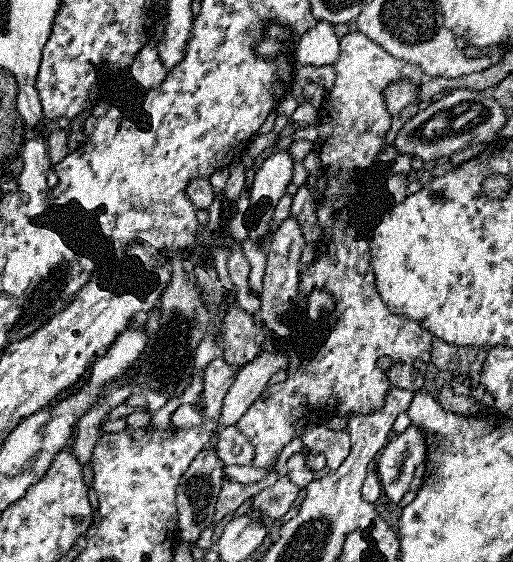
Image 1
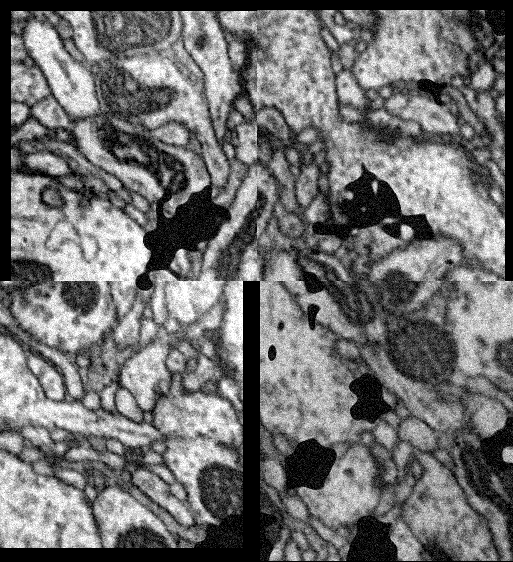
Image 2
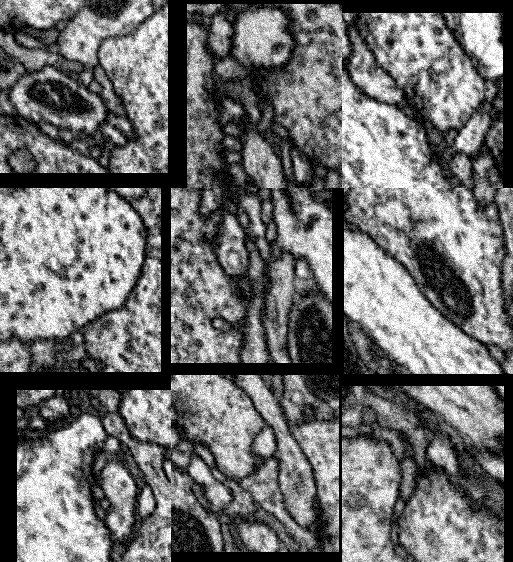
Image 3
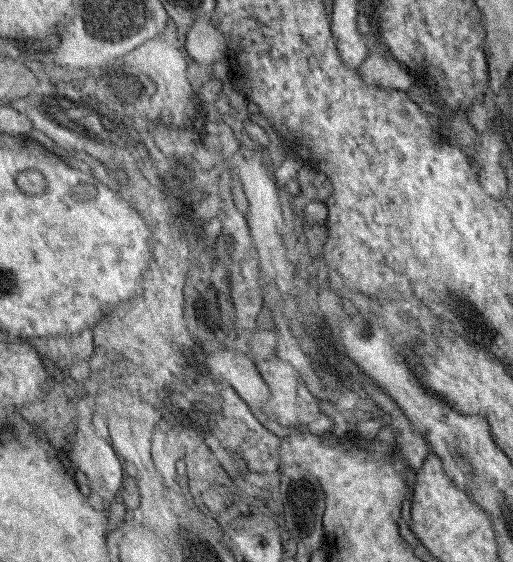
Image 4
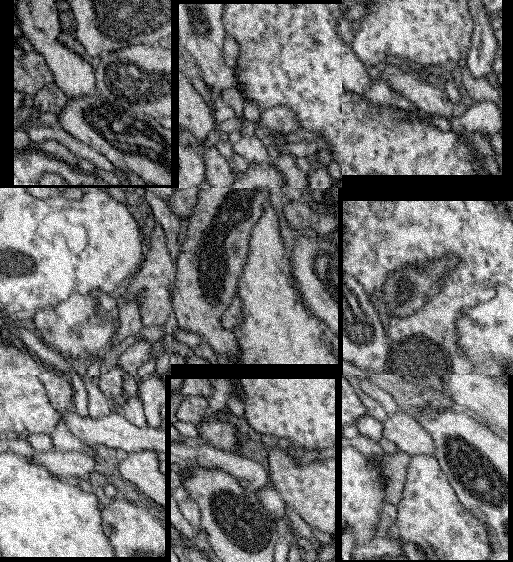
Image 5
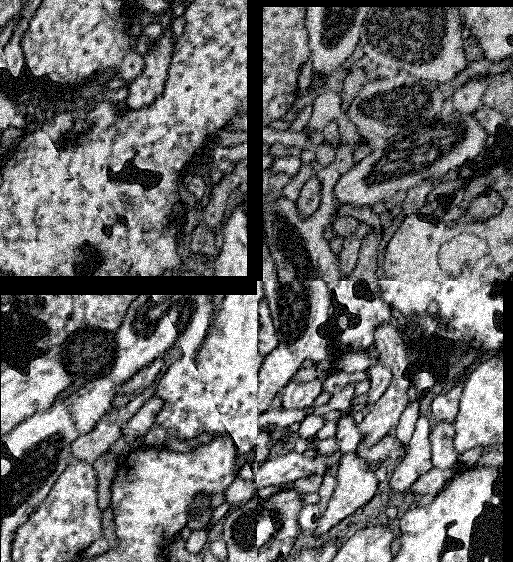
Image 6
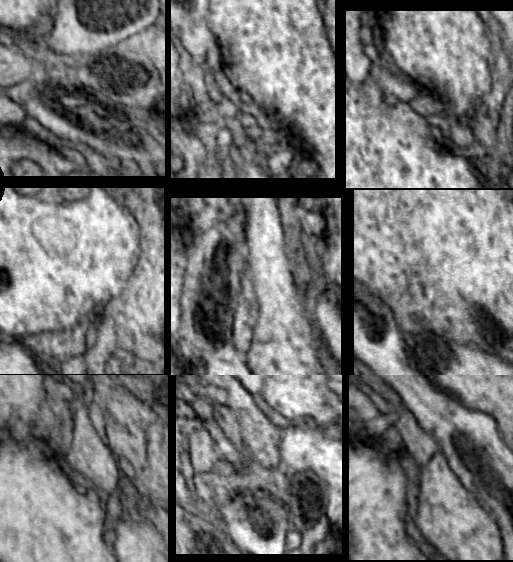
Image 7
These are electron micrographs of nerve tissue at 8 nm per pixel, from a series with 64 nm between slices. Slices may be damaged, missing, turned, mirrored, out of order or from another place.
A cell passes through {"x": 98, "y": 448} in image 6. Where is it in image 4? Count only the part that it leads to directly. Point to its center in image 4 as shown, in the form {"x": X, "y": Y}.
{"x": 413, "y": 448}

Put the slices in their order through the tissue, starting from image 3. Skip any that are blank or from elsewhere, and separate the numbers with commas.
3, 1, 4, 7, 6, 5, 2

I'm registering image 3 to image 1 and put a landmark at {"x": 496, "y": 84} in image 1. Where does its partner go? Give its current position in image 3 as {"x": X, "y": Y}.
{"x": 25, "y": 63}

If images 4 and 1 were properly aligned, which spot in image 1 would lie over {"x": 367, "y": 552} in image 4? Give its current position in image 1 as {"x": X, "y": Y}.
{"x": 133, "y": 546}

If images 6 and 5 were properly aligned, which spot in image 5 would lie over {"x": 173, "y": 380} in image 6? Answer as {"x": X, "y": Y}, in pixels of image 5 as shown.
{"x": 327, "y": 383}

